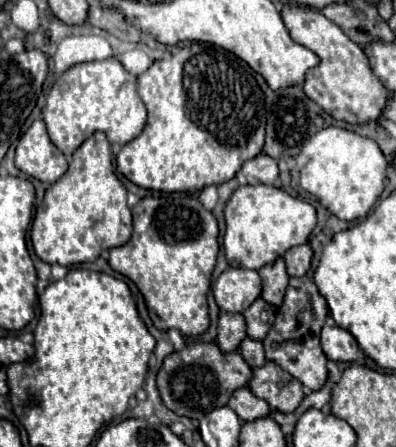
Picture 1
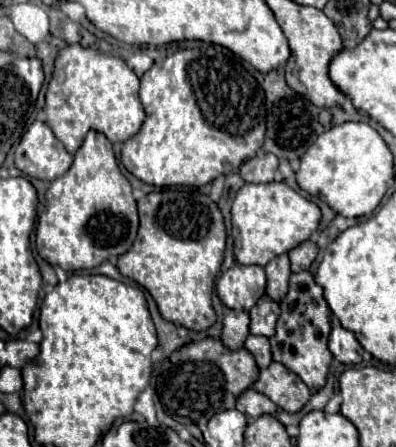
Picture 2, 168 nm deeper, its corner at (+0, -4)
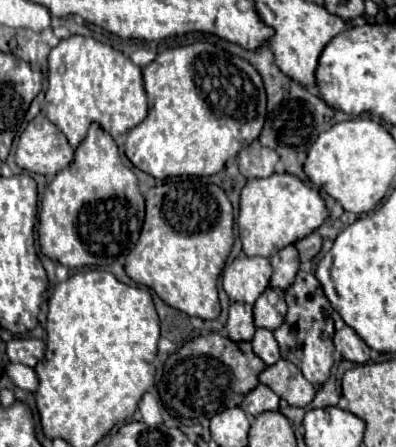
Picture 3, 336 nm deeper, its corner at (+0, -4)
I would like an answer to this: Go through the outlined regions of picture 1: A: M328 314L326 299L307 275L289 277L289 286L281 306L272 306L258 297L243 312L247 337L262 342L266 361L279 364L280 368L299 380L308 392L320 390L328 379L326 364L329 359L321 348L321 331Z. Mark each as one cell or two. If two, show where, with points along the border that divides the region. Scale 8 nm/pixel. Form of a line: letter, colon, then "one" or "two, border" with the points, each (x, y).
A: two, border (277, 307), (269, 330), (261, 341)

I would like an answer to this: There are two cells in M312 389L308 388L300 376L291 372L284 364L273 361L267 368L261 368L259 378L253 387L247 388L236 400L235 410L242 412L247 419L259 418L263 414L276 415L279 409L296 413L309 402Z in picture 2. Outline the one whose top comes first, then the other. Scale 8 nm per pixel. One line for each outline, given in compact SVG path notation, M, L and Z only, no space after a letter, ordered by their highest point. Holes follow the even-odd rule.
M276 361L260 369L253 387L268 396L279 409L290 413L299 412L309 402L312 393L300 376Z
M254 387L247 388L236 400L235 410L242 412L247 419L259 418L263 414L276 415L279 407L261 392L257 392Z

